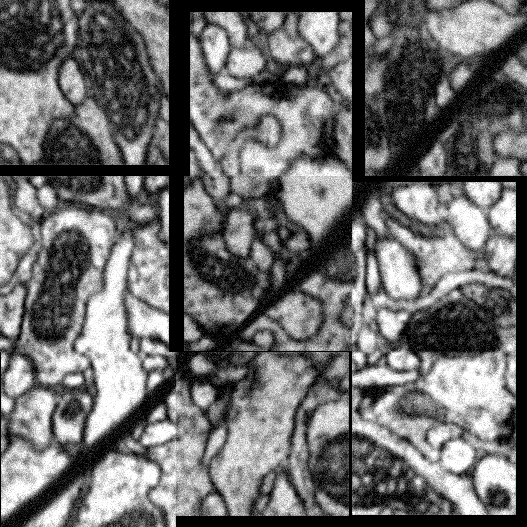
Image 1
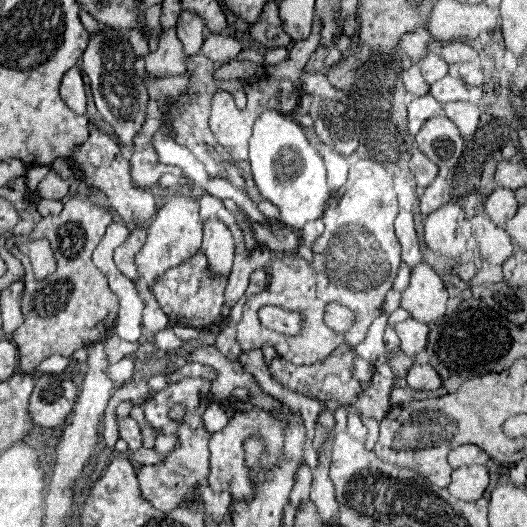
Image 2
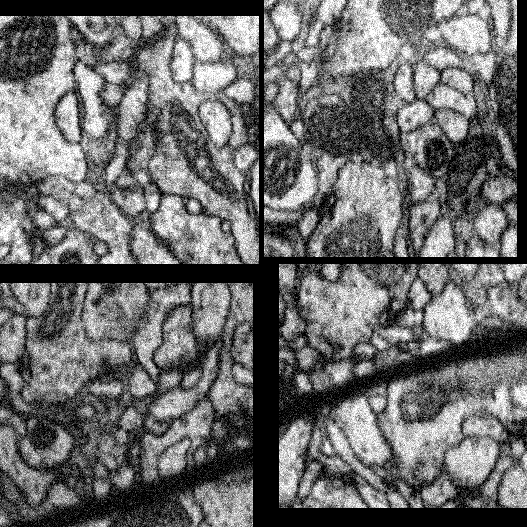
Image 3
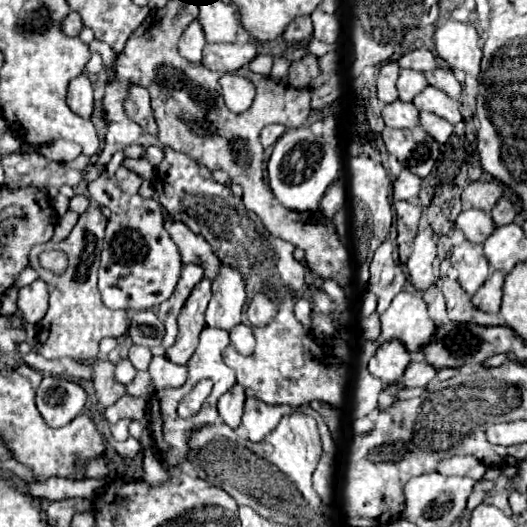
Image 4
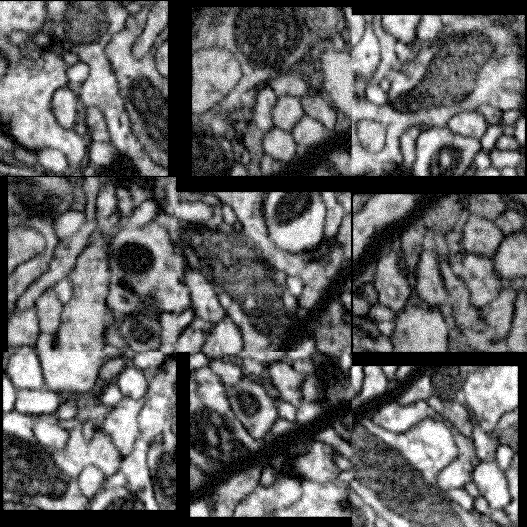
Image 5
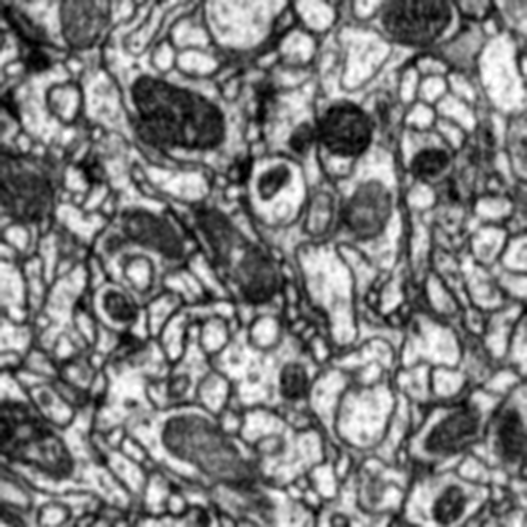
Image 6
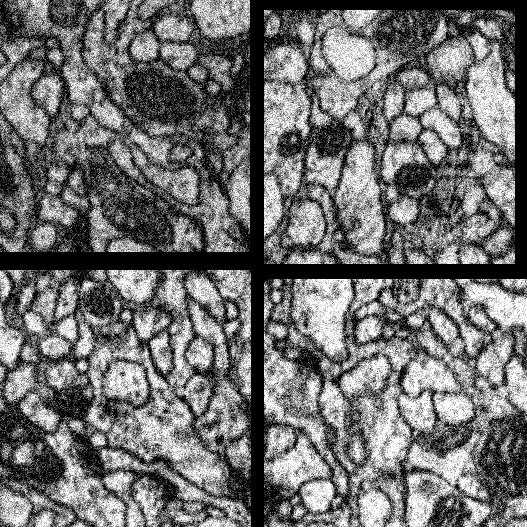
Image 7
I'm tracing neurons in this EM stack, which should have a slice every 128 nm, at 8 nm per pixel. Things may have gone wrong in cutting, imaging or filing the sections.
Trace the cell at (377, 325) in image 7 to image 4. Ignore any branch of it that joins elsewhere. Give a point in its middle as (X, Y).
(387, 280)

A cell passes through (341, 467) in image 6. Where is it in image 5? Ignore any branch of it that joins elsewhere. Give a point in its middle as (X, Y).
(504, 455)

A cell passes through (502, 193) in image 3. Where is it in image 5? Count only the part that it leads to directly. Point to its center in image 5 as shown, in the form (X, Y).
(490, 204)

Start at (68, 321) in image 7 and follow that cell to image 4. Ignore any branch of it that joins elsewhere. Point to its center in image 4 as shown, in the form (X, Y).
(125, 371)

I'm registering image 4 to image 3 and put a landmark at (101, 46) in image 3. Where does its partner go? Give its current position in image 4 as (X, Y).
(115, 23)

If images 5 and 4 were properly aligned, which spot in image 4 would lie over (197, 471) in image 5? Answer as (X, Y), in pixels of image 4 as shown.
(0, 463)

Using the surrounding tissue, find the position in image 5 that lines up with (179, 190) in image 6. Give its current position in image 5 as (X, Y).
(189, 221)

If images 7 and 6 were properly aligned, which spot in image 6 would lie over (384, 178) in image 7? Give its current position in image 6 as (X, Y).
(397, 168)

